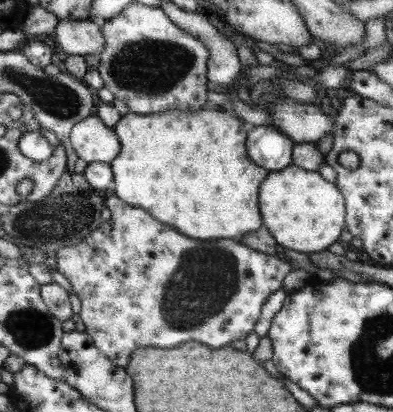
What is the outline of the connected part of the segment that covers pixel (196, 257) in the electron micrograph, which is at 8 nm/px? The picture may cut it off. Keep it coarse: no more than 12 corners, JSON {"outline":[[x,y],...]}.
{"outline":[[107,198],[61,248],[85,332],[135,351],[247,338],[293,268]]}

